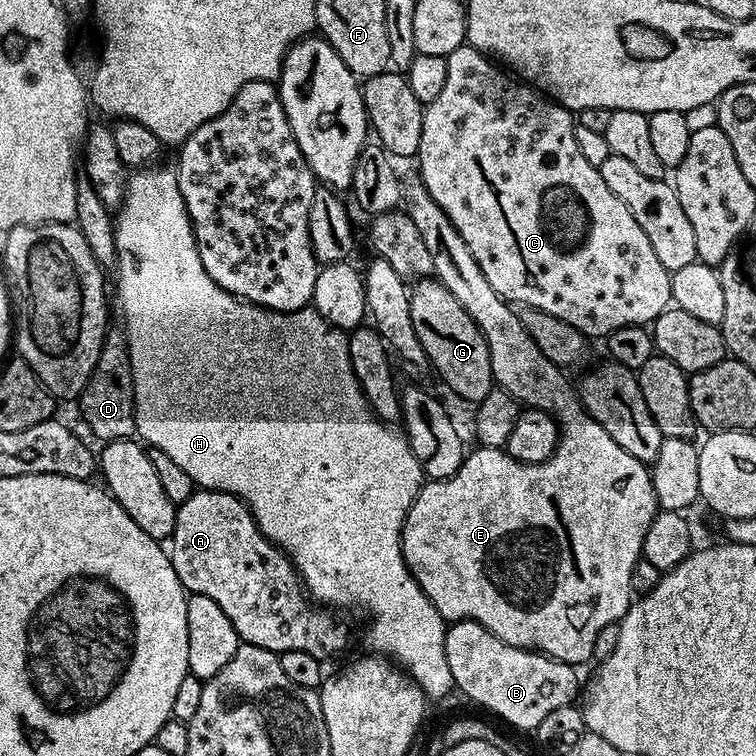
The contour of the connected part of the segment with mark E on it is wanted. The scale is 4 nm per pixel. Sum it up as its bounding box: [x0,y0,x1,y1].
[400,182,658,666]

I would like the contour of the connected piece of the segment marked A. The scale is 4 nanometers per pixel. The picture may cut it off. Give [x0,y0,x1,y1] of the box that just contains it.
[170,488,347,662]

